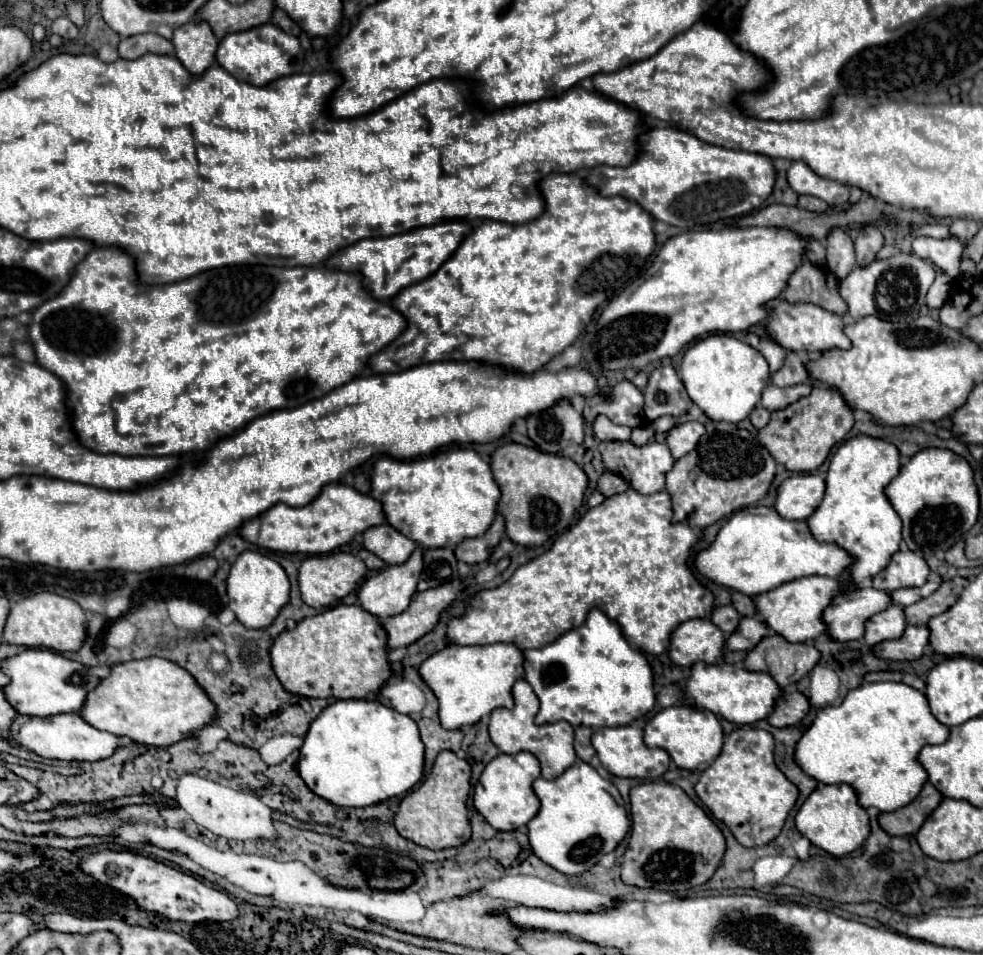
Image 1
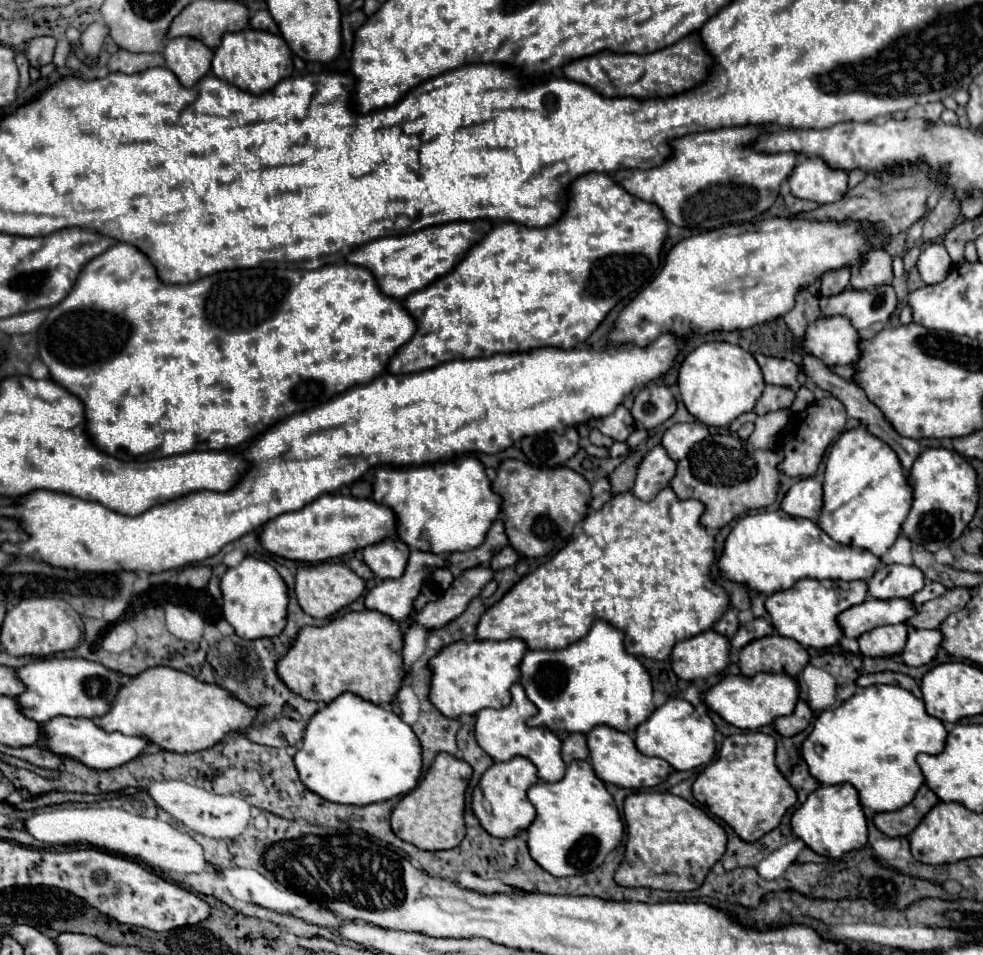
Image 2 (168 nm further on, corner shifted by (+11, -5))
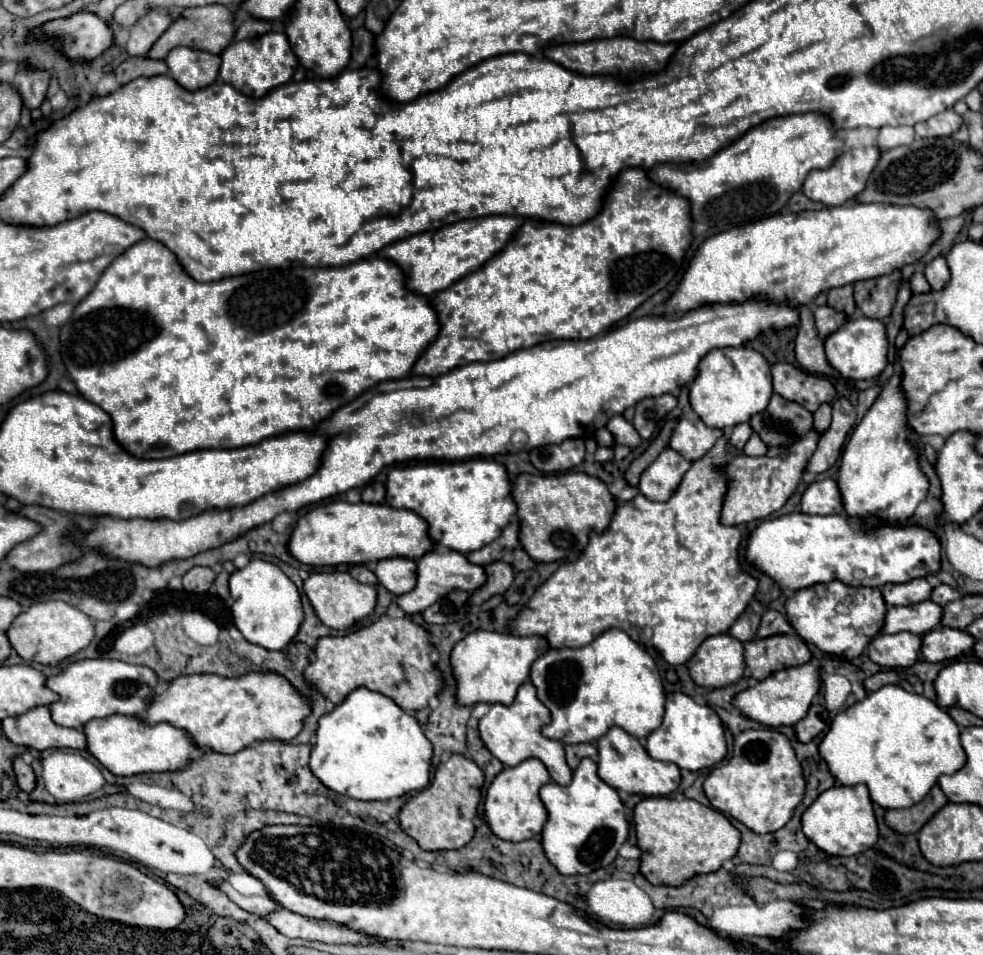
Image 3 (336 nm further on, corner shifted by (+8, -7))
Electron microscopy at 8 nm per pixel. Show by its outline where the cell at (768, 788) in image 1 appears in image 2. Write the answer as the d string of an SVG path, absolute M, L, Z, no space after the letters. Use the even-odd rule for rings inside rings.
M740 733L724 739L718 757L698 775L692 785L694 799L710 809L712 815L728 823L734 833L746 841L756 843L774 827L782 815L796 803L796 793L790 783L776 771L774 737L764 733Z

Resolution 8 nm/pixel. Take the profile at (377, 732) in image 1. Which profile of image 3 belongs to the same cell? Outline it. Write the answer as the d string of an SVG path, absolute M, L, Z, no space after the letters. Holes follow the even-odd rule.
M359 687L351 691L349 697L335 707L335 711L319 719L317 743L311 751L309 767L321 779L321 783L331 791L361 801L385 801L385 799L401 797L411 791L425 789L429 785L431 757L433 757L431 741L425 737L421 725L411 713L403 711L387 695L371 691L367 687Z

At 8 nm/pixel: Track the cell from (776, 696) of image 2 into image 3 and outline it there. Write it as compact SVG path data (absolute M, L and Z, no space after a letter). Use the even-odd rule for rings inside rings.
M813 663L789 667L789 669L769 675L765 681L759 681L755 687L749 687L747 691L739 693L733 699L733 703L743 715L751 717L757 723L763 723L769 727L795 725L797 721L801 721L807 715L813 697L819 693L819 687L821 687L819 675L821 675L821 669Z

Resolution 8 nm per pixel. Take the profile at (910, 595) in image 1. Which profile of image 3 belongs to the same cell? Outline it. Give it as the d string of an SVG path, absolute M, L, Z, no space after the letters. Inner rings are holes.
M939 585L939 587L935 587L933 589L933 595L931 595L931 599L937 603L937 605L947 605L949 601L955 601L955 599L961 599L963 595L957 591L957 589L953 589L953 587L949 587L949 585Z

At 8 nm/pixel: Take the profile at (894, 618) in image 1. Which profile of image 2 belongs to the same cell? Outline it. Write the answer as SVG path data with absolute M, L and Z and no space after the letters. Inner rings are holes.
M904 623L876 627L876 629L858 637L860 653L868 655L868 657L896 655L904 649L906 635L908 635L908 625L904 625Z

